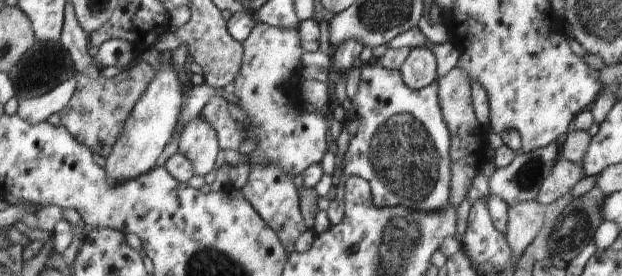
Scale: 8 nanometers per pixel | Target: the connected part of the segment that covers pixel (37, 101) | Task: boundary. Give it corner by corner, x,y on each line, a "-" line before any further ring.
73,76
40,97
16,101
19,105
17,115
28,124
46,122
51,115
59,113
68,105
76,87
76,79

